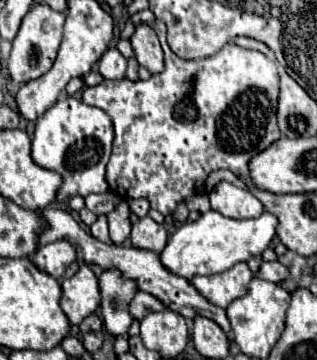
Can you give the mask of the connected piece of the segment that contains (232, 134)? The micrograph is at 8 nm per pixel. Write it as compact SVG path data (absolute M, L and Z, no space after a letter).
M156 20L152 24L152 28L156 30L158 38L160 38L160 44L162 44L162 50L164 50L164 70L160 74L152 74L148 80L128 80L128 78L122 78L122 80L104 80L102 84L98 86L92 86L92 88L86 88L82 90L82 102L88 104L88 106L96 106L96 108L102 108L114 122L114 146L112 146L112 156L110 156L110 162L108 162L108 170L106 170L106 182L110 186L110 190L114 194L118 194L120 198L128 200L128 198L146 198L150 202L152 208L156 208L158 212L162 212L164 216L172 214L180 202L184 202L186 198L192 198L196 194L202 194L204 192L204 182L208 178L210 172L214 170L230 170L234 172L238 178L246 180L248 178L248 162L252 156L256 156L258 152L266 150L274 140L278 140L280 132L278 132L278 126L276 126L276 102L278 102L278 72L276 72L276 62L274 60L268 60L262 52L256 52L256 50L246 50L246 48L240 48L236 44L226 44L218 54L210 56L210 58L204 58L204 60L198 60L198 62L192 62L192 60L182 60L178 58L166 44L166 24L162 20Z

